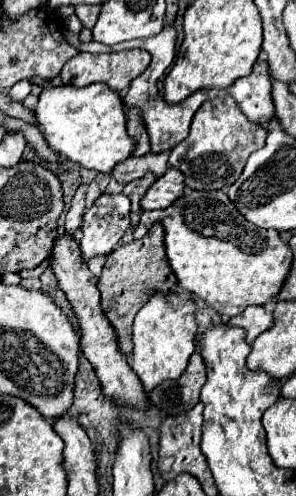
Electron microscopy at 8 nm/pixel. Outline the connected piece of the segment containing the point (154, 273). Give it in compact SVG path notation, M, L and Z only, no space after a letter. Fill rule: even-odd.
M159 221L153 223L153 227L147 231L143 239L123 243L117 249L113 249L113 253L109 253L107 263L103 267L103 275L99 279L101 305L107 319L111 321L111 325L115 327L119 335L119 347L125 355L131 355L131 349L133 349L131 327L141 305L145 305L153 293L167 295L167 293L173 293L175 287L177 287L177 277L165 253L165 231Z

